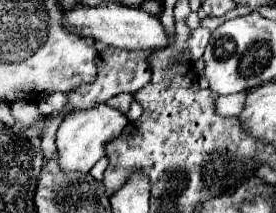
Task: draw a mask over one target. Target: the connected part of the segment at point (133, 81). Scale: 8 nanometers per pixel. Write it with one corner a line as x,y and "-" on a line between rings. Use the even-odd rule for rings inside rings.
109,47
109,49
101,51
99,57
97,57
99,73
97,73
95,83
81,85
81,87
69,91
67,93
69,95
69,105
63,111
69,113
73,109
89,109
97,103
105,103
113,95
119,95
119,93
131,93
133,95
139,89
143,89
151,81
147,55
149,55
149,51
123,51
123,49
115,49
115,47

